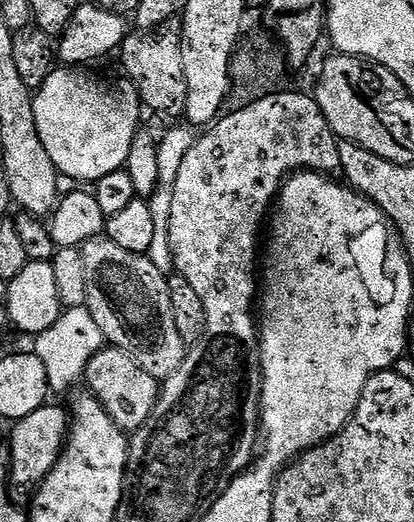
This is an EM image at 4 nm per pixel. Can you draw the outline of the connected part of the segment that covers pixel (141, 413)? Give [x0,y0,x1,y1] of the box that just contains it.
[85,346,160,433]

